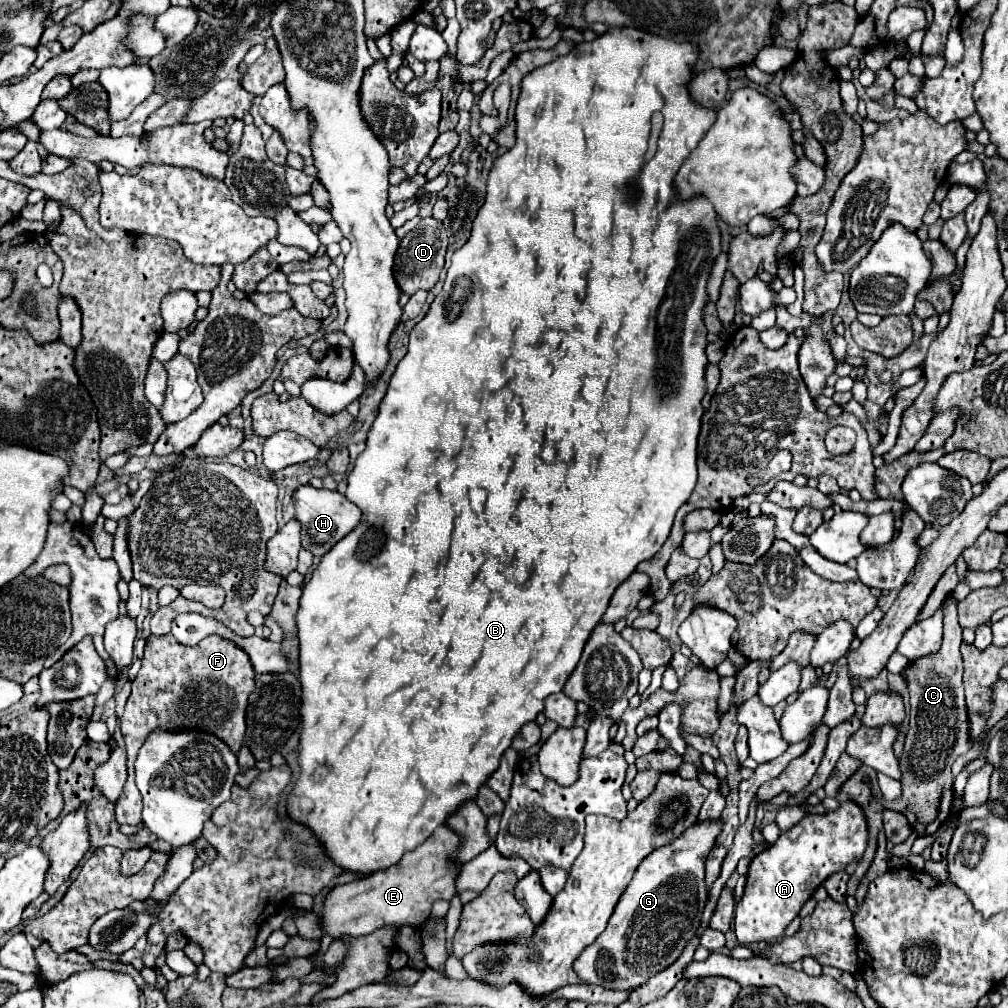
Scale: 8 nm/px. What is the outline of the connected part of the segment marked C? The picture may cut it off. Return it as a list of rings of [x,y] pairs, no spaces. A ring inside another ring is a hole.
[[[948,598],[944,602],[944,640],[936,654],[922,656],[910,662],[902,674],[910,690],[910,730],[904,742],[904,754],[900,758],[902,768],[902,798],[896,802],[884,802],[884,808],[902,812],[912,830],[918,836],[928,836],[942,826],[950,816],[950,806],[954,800],[950,772],[956,758],[970,750],[968,740],[968,718],[964,704],[964,662],[960,656],[962,628],[958,624],[958,602]],[[956,658],[960,658],[960,670],[956,670]]]

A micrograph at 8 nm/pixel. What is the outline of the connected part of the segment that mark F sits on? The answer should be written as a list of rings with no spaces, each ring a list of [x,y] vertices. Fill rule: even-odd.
[[[172,634],[148,636],[142,658],[142,668],[132,680],[132,694],[122,714],[122,734],[128,754],[128,782],[116,804],[116,822],[138,826],[142,822],[142,802],[132,782],[132,766],[148,730],[156,726],[188,726],[188,730],[206,730],[224,738],[238,754],[246,732],[248,696],[256,688],[256,672],[250,656],[234,642],[210,636],[196,646],[180,644]]]

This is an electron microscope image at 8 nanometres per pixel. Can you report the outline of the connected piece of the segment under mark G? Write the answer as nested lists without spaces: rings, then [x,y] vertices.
[[[720,820],[694,824],[672,844],[654,850],[642,860],[632,882],[620,896],[606,930],[574,962],[574,972],[584,982],[610,982],[612,990],[636,988],[680,958],[702,922],[702,910],[708,898],[704,860],[720,828]]]

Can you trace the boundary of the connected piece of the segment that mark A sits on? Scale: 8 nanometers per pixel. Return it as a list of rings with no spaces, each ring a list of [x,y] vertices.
[[[852,798],[840,802],[840,806],[834,812],[826,814],[806,814],[796,826],[782,832],[780,838],[756,854],[750,864],[744,896],[736,902],[734,910],[734,932],[738,934],[740,944],[754,944],[764,940],[778,940],[782,938],[786,926],[798,916],[804,902],[814,894],[814,890],[834,872],[846,870],[850,862],[858,862],[868,846],[868,820],[860,804],[856,804]]]

